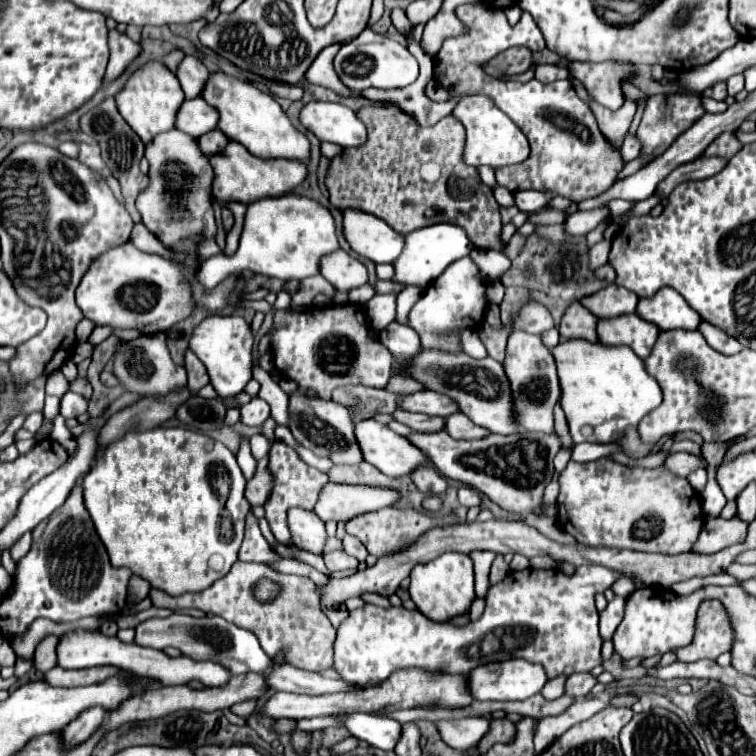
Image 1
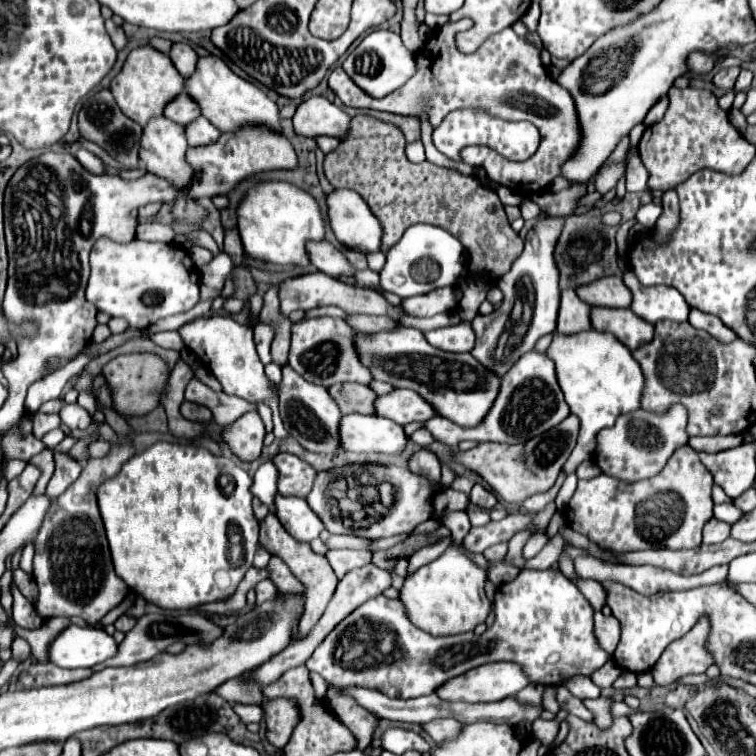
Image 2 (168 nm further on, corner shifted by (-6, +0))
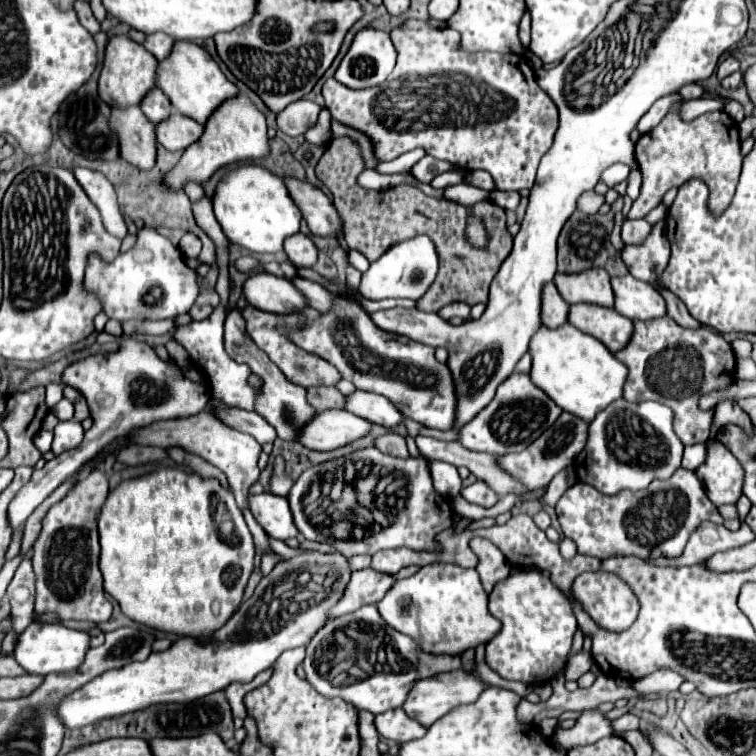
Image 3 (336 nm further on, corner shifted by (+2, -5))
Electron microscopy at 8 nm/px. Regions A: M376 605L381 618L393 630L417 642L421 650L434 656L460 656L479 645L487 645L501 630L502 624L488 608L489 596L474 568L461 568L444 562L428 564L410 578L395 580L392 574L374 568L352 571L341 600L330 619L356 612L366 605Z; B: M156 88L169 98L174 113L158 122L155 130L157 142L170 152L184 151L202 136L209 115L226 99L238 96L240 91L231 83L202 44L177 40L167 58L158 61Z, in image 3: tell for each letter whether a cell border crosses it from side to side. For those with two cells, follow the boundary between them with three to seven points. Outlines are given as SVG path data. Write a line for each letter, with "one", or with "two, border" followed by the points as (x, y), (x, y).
A: two, border (396, 581), (385, 593), (376, 605)
B: two, border (174, 112), (179, 111), (203, 125)

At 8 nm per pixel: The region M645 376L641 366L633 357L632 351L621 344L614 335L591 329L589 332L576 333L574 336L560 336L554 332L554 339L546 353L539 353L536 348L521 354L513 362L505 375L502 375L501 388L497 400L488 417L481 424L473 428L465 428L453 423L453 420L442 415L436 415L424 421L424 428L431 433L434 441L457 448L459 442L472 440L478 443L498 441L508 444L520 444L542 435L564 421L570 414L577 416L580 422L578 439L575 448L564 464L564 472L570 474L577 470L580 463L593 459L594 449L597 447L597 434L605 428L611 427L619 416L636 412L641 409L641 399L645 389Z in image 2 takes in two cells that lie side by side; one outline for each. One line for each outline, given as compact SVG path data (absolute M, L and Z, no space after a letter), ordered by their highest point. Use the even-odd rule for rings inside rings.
M591 329L574 336L560 336L554 332L554 339L546 356L555 362L557 379L564 393L564 400L570 414L580 422L575 448L564 464L564 472L570 474L580 463L593 459L597 447L597 434L611 427L619 416L641 409L645 389L645 376L632 351L621 344L614 335Z
M534 348L521 354L521 357L513 362L507 373L502 375L499 396L492 409L489 410L488 417L477 427L460 427L449 418L436 415L436 417L424 421L424 428L431 433L434 441L449 445L451 448L457 448L459 442L464 440L478 443L498 441L520 444L553 429L569 415L570 410L565 403L564 393L561 391L557 379L555 362L546 356L546 353L539 353Z

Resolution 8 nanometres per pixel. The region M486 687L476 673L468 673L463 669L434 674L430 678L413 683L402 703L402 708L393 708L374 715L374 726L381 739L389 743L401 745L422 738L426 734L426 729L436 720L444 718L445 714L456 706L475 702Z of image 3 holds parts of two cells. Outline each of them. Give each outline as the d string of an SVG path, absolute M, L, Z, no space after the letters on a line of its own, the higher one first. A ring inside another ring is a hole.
M463 669L434 674L430 678L423 678L413 683L402 703L402 709L405 715L428 729L436 720L444 718L452 708L475 702L486 687L476 673L468 673Z
M402 708L374 715L374 726L381 739L397 745L422 738L426 734L425 726L405 715Z

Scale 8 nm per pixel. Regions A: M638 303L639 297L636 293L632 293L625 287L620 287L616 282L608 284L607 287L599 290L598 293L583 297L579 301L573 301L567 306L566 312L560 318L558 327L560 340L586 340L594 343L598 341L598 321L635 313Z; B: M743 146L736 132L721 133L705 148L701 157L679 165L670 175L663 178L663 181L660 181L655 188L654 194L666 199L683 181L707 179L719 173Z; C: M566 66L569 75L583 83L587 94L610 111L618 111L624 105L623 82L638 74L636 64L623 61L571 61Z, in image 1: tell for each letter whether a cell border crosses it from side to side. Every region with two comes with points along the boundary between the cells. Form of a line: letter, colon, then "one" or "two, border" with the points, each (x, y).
A: two, border (578, 302), (585, 306), (599, 320)
B: two, border (700, 157), (717, 156), (728, 161)
C: one

